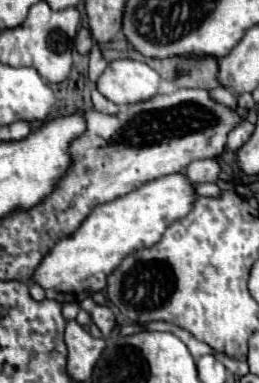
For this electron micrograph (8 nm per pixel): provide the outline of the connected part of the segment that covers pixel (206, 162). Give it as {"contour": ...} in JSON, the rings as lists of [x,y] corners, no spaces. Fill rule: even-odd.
{"contour":[[[201,159],[201,161],[191,161],[183,175],[189,179],[191,185],[197,185],[197,183],[215,183],[217,181],[217,173],[219,173],[219,167],[215,163],[215,159]]]}

